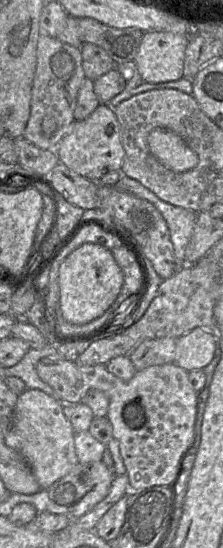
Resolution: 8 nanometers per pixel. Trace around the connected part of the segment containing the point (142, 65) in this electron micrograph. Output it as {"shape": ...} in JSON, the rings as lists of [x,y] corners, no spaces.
{"shape":[[[169,31],[144,32],[134,59],[144,82],[161,83],[184,77],[187,35]]]}

